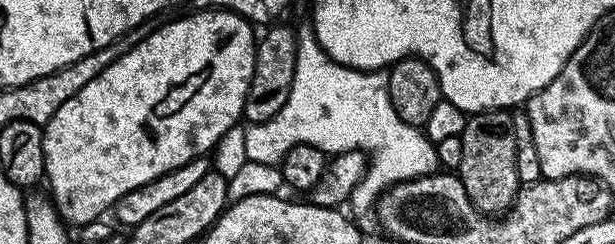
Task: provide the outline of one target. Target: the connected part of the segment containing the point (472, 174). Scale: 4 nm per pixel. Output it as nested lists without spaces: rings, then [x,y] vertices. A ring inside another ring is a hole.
[[[488,109],[472,114],[461,132],[463,163],[456,172],[474,206],[486,215],[508,213],[518,189],[522,188],[519,171],[515,171],[515,123],[513,113],[504,109]]]

